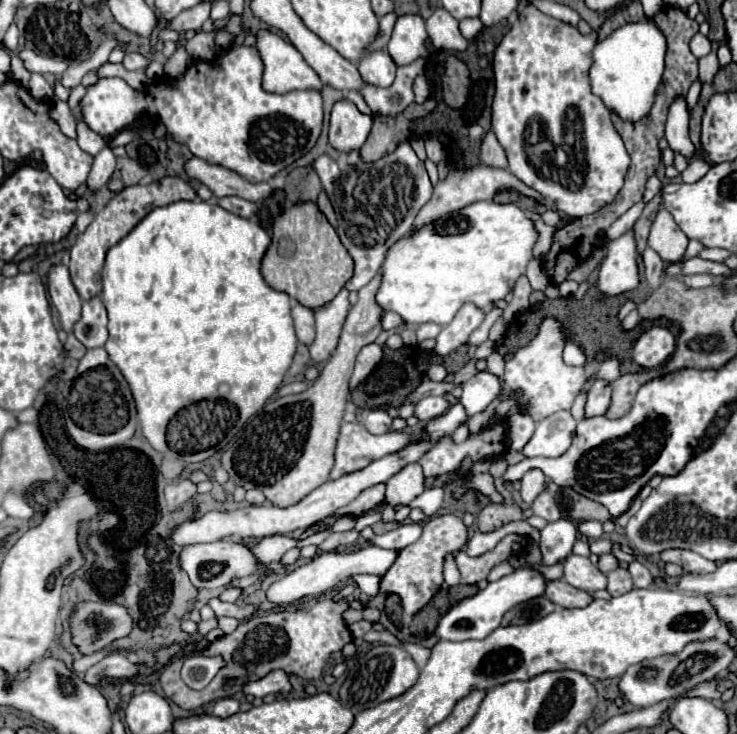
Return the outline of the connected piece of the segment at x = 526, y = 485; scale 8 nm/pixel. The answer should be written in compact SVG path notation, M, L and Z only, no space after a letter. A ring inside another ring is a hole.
M529 469L521 479L521 497L527 505L545 489L545 475L541 469Z

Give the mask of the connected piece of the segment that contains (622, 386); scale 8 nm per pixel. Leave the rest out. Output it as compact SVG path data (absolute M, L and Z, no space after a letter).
M649 369L649 371L641 371L641 373L627 373L627 375L621 375L619 379L615 379L611 383L613 395L611 395L611 405L607 409L607 417L611 417L611 419L623 417L631 409L637 389L643 383L647 383L649 379L655 379L657 375L659 375L659 371Z

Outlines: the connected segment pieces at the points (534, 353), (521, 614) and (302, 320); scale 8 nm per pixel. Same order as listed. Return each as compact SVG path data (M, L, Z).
M545 319L539 327L537 337L527 345L521 347L507 363L505 363L505 383L501 397L505 399L511 391L517 393L519 405L523 411L527 411L535 421L541 421L555 411L571 409L575 397L585 385L585 373L581 367L569 367L563 363L563 347L567 343L567 337L561 329L561 323L555 319Z
M535 599L535 601L527 601L527 603L521 603L513 609L509 609L505 615L503 615L503 621L501 625L507 627L507 625L527 625L531 621L537 621L541 617L545 617L547 613L555 611L555 605L549 601L549 599Z
M293 303L293 321L295 321L295 333L297 339L305 345L311 345L315 339L315 311L307 309L305 305Z

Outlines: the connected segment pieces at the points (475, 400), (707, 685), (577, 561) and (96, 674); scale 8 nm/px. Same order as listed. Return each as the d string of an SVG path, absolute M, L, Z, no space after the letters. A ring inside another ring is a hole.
M479 371L475 377L471 377L467 383L463 383L463 395L461 403L465 405L469 417L483 411L501 391L501 383L495 375L487 371Z
M715 677L715 681L703 681L703 685L695 685L695 689L689 689L687 693L679 695L679 697L703 697L707 701L717 697L717 685L721 679Z
M573 553L565 559L563 579L575 589L581 589L587 593L595 593L607 587L607 577L587 557L579 557Z
M115 653L115 655L107 655L97 665L87 669L85 681L89 685L99 685L103 679L129 679L129 677L137 675L137 671L139 671L139 667L129 663L129 659L125 655Z

